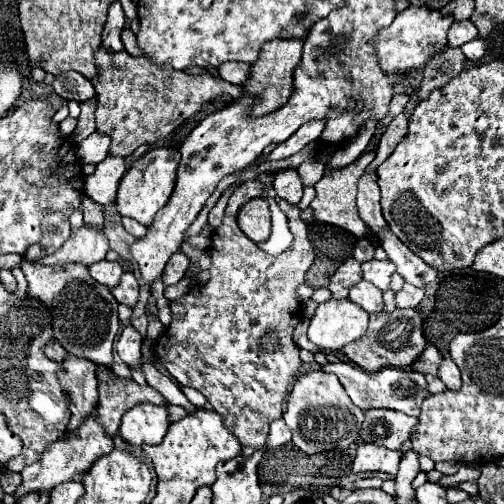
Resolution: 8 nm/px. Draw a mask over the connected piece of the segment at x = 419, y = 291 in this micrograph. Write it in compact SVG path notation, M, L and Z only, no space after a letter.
M406 282L404 288L396 294L396 306L398 308L416 308L422 302L424 294L426 294L424 286L418 288L418 286L412 286Z

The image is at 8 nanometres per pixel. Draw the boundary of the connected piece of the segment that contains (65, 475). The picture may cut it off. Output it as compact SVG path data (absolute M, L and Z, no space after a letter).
M88 416L88 420L84 420L84 424L76 430L76 436L72 436L72 440L64 440L64 436L60 440L56 440L54 444L50 444L46 448L46 452L42 454L42 458L36 464L26 466L20 474L22 474L22 484L18 486L18 490L14 492L16 502L20 502L26 494L42 494L42 492L50 492L52 488L56 488L62 482L68 480L80 480L84 476L84 472L88 472L88 468L100 458L106 456L114 450L112 438L104 436L104 428L100 428L100 424L96 424L94 416Z

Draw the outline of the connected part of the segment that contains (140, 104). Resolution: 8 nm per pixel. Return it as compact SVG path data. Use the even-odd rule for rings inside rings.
M98 48L96 64L100 68L100 78L92 80L96 88L96 130L110 136L110 156L126 158L142 144L156 144L174 132L184 120L198 112L206 102L216 96L230 94L234 100L242 98L244 88L240 84L230 84L212 74L186 74L172 72L172 68L156 68L144 56L128 56L126 50L110 54L104 48Z

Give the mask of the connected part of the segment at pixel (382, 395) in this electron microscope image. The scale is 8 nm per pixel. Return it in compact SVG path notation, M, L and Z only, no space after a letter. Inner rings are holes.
M336 362L336 364L326 364L322 370L336 374L340 384L346 388L346 394L350 396L350 400L362 410L390 408L390 410L404 412L408 416L420 416L420 406L422 406L424 398L430 394L424 374L416 372L414 368L386 366L380 372L372 374L372 372L366 372L366 370L358 368L358 366L354 366L352 362Z

